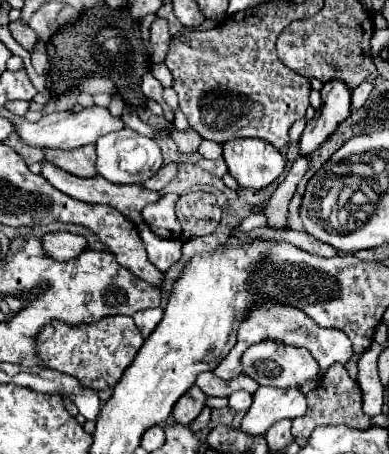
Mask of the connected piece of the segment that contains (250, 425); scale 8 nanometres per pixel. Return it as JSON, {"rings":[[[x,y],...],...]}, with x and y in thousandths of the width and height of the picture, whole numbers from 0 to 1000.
{"rings":[[[666,852],[650,870],[650,892],[620,927],[620,949],[640,954],[645,963],[666,963],[712,927],[774,919],[784,905],[789,883],[769,857]]]}

